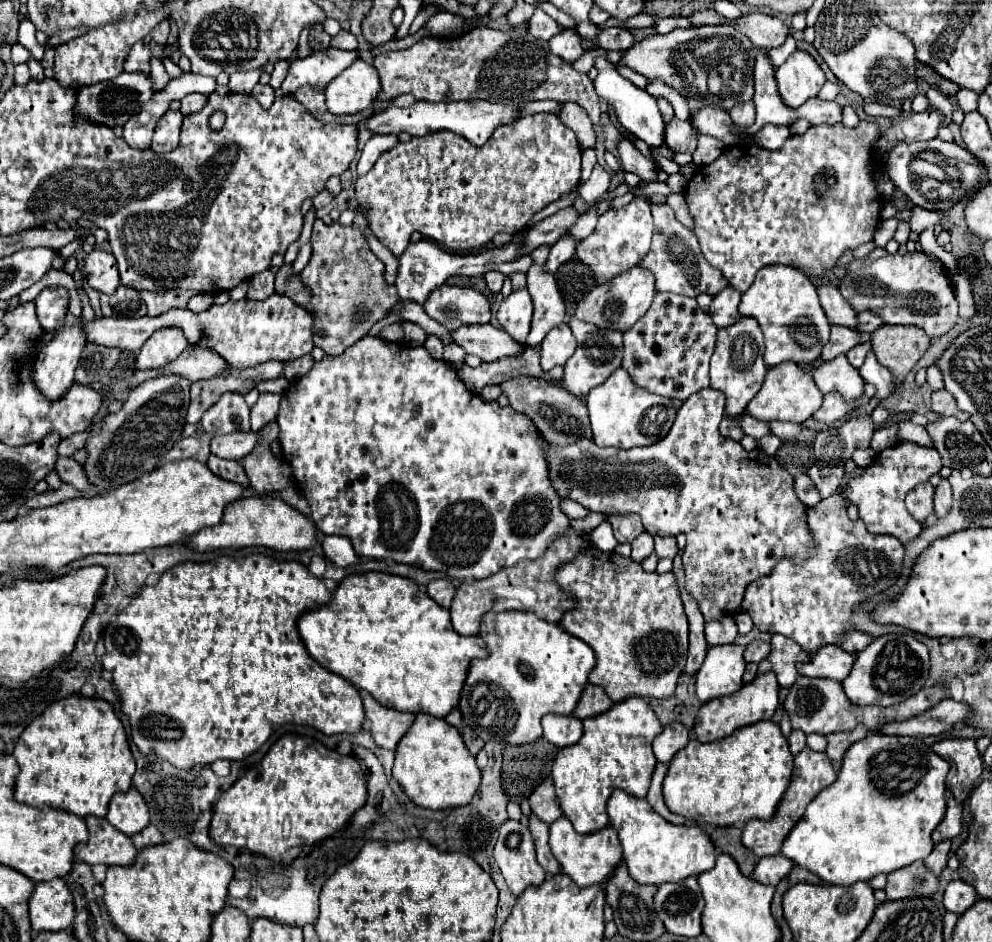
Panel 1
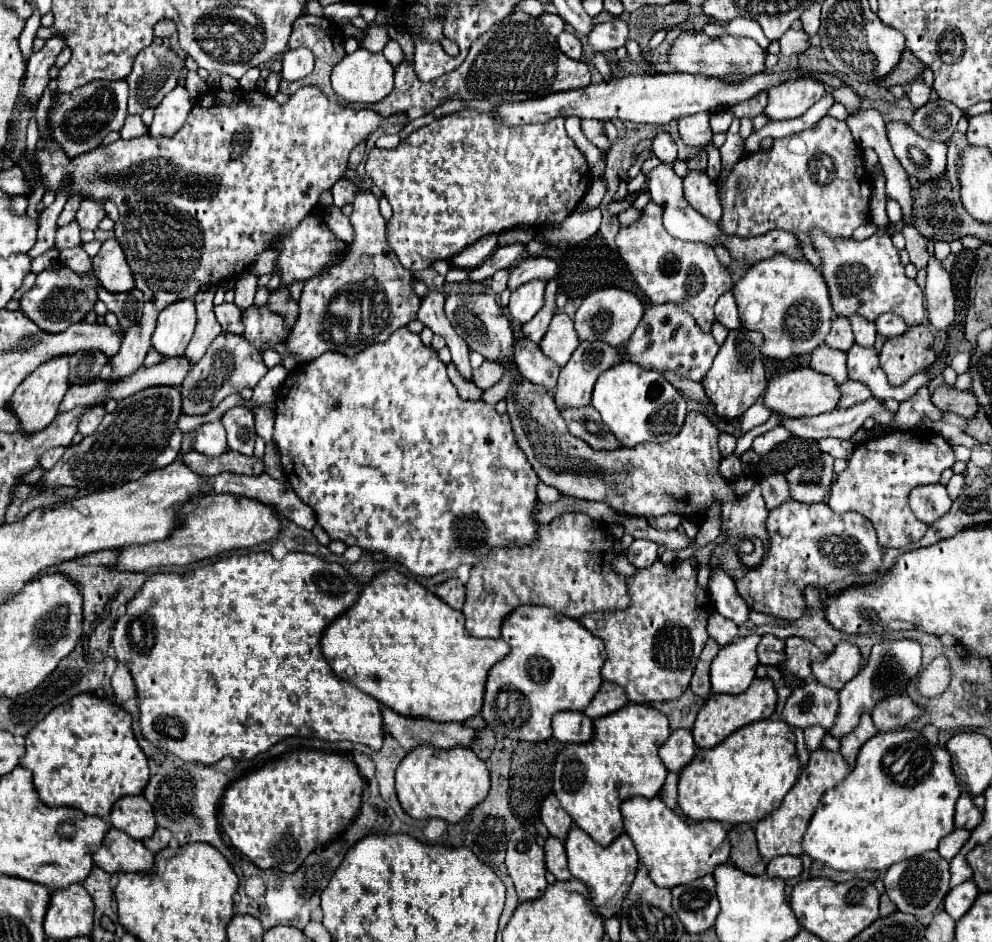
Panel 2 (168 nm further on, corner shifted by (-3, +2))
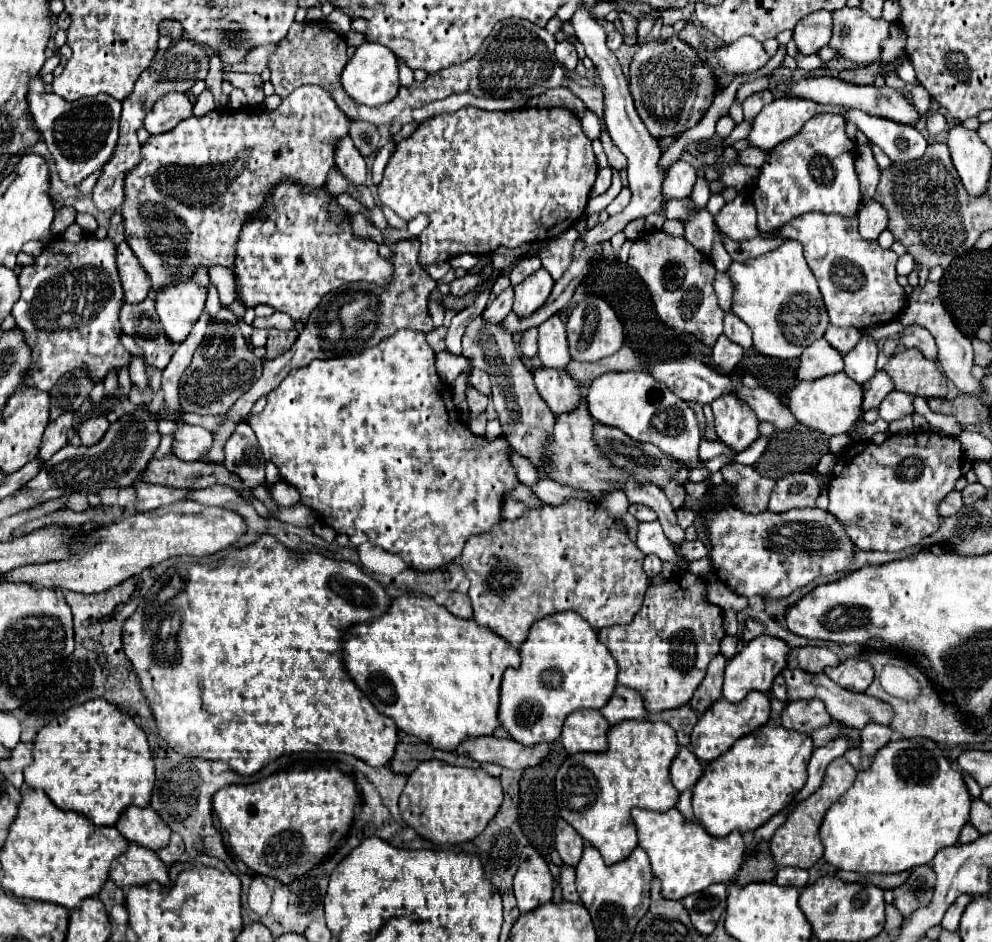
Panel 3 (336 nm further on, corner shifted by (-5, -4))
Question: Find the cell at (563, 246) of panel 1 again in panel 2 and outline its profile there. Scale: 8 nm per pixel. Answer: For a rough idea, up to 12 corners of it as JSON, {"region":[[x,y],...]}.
{"region":[[551,257],[523,259],[511,269],[509,289],[533,279],[553,279],[559,265]]}

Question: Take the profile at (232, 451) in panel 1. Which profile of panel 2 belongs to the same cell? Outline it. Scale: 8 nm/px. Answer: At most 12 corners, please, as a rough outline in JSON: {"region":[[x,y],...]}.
{"region":[[221,423],[201,425],[193,447],[209,457],[227,451]]}

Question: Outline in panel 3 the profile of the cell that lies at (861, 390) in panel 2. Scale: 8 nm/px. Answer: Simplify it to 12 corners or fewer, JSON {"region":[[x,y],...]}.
{"region":[[879,369],[863,383],[863,411],[875,409],[895,391],[891,377]]}

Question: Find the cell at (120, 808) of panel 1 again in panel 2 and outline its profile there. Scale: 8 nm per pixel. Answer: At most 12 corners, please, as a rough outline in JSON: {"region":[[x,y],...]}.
{"region":[[143,795],[115,801],[109,821],[133,839],[157,829]]}

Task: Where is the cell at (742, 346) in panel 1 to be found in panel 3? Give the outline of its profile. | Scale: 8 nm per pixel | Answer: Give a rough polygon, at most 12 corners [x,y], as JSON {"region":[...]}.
{"region":[[735,395],[711,409],[721,443],[735,453],[761,437],[757,415]]}

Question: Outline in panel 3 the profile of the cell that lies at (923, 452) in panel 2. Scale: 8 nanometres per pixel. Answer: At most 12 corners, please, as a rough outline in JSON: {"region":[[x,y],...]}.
{"region":[[899,433],[835,461],[829,513],[861,551],[941,525],[957,437]]}

